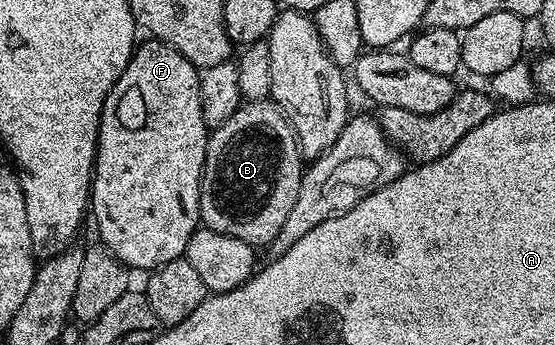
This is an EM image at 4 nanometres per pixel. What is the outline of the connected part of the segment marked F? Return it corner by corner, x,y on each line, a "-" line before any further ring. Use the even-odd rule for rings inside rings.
149,38
148,43
141,42
132,52
132,60
128,68
118,77
118,81
108,93
108,99
100,114
100,135
96,138
96,165
92,173
92,189
90,192
90,215
96,218
96,231
100,234
99,242
108,248
114,258
129,269
151,272
157,267
181,258
190,241
190,237
198,230
200,223
200,178
204,172
206,149
210,129
202,113
202,97
200,96
200,71
178,49

